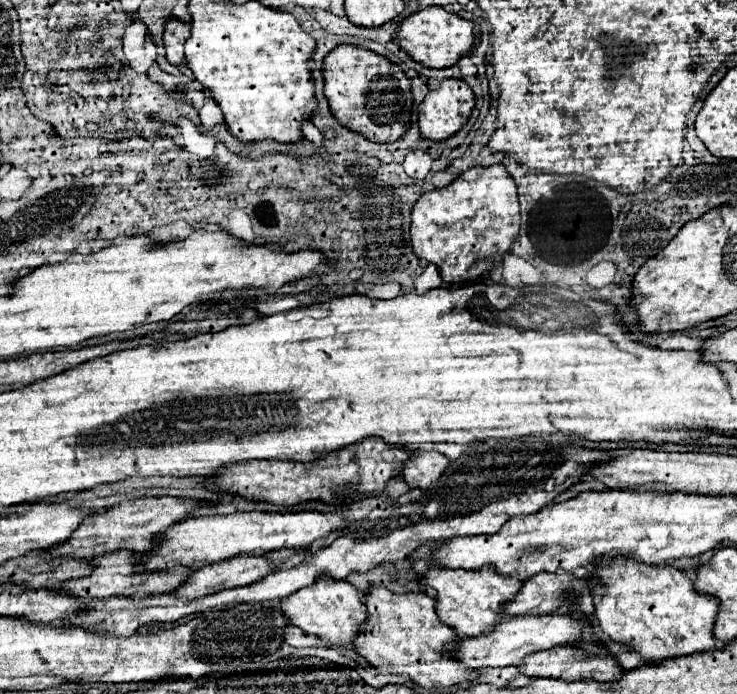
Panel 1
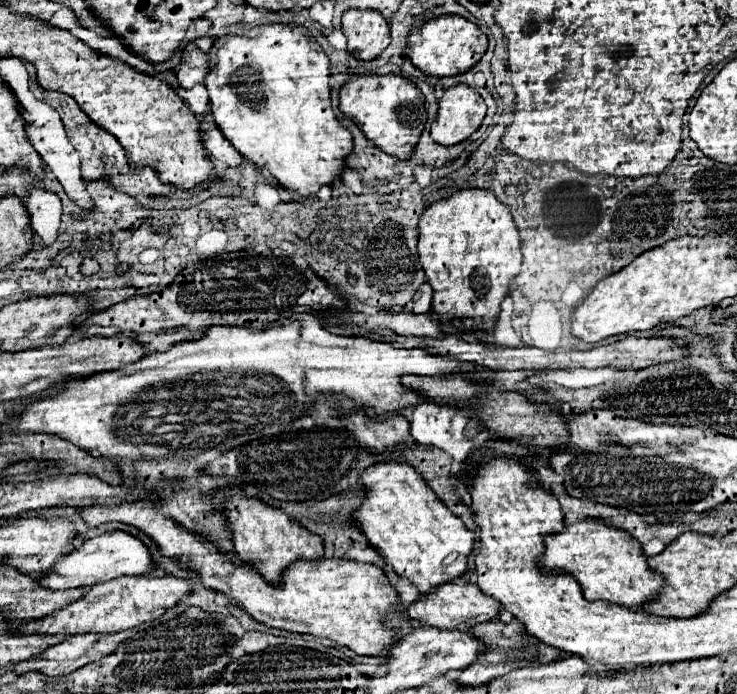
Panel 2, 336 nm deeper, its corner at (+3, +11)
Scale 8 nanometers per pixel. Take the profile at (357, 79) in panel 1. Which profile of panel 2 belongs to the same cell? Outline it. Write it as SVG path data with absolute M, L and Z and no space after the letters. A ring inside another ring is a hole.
M352 74L338 94L340 110L350 118L368 140L372 140L386 154L400 160L410 158L426 124L424 96L416 84L398 74Z

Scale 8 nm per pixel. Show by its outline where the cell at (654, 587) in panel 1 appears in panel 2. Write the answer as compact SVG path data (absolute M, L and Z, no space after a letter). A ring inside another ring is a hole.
M580 520L566 526L558 534L546 536L544 546L546 552L542 554L540 564L550 570L554 568L554 572L572 574L582 586L584 598L588 602L606 600L620 606L630 606L634 610L642 610L642 606L658 596L658 592L662 590L664 576L656 574L648 566L648 556L644 554L640 542L632 538L626 530Z

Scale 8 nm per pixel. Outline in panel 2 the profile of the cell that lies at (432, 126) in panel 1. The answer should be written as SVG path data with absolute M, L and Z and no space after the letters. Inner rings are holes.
M450 86L438 100L438 116L432 122L432 140L444 146L458 144L478 130L486 116L486 104L482 96L466 86Z

